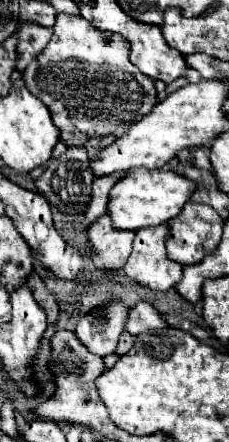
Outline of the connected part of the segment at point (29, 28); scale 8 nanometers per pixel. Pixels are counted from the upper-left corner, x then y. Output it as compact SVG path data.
M23 22L19 32L19 42L17 42L17 70L23 72L31 60L37 58L37 54L43 52L43 48L51 40L51 28L45 28L35 22Z

